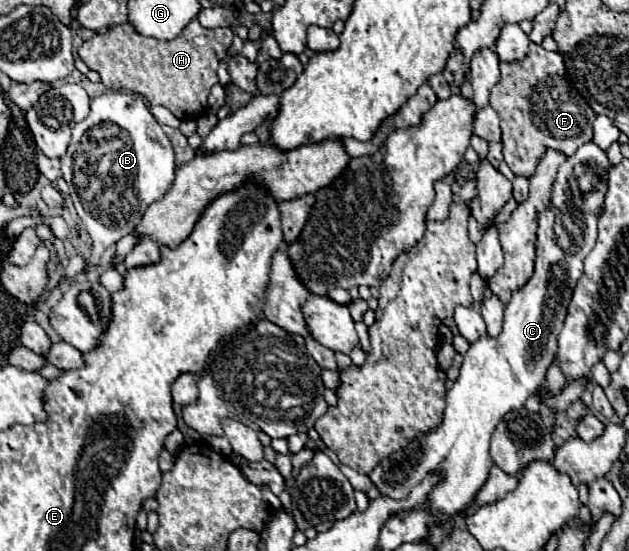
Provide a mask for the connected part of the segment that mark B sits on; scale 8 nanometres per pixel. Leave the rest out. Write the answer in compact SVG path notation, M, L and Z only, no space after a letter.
M109 89L91 99L91 111L83 121L73 127L71 143L61 163L63 179L69 185L75 209L93 239L93 255L97 257L101 257L105 247L117 243L123 235L133 231L137 221L141 221L145 209L153 201L165 197L175 177L173 147L161 125L149 113L145 99L137 93L125 93L117 89Z

